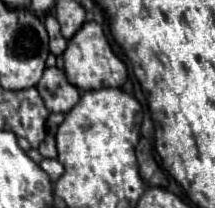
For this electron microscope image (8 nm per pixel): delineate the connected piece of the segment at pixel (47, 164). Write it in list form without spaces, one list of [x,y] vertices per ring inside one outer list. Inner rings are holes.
[[[45,158],[45,160],[43,160],[39,166],[41,166],[41,168],[43,168],[47,174],[49,174],[49,178],[51,178],[53,182],[55,182],[55,180],[57,180],[57,178],[63,174],[63,165],[59,164],[57,160],[47,160],[47,158]]]

